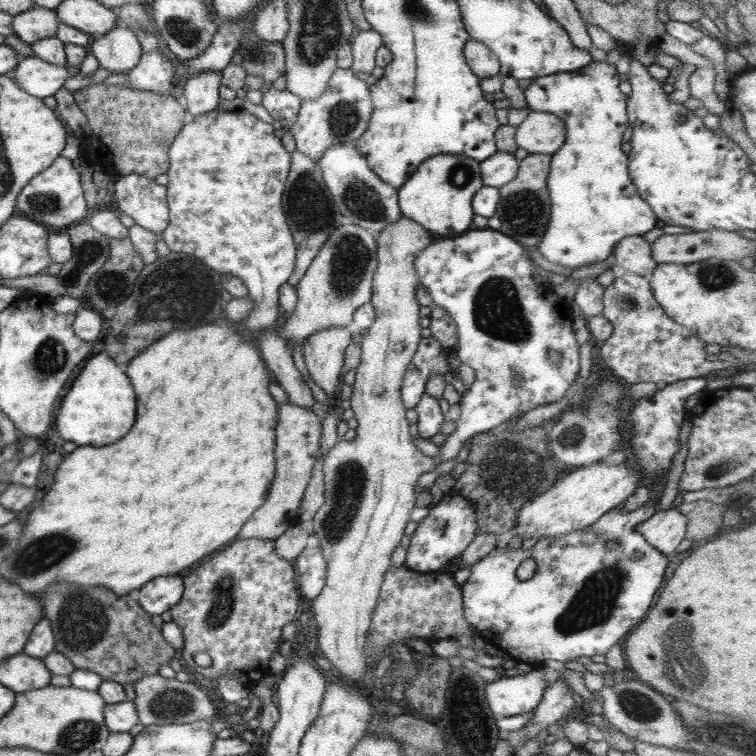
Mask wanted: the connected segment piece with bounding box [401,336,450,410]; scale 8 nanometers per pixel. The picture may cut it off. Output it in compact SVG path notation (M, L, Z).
M432 336L422 338L413 359L408 365L401 388L402 404L406 410L414 409L425 395L428 379L432 374L443 376L450 371L448 351Z

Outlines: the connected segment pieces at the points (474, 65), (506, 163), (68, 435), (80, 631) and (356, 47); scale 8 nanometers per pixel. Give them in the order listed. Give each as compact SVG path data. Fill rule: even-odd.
M468 39L463 53L472 73L480 80L499 75L501 68L499 58L483 42Z
M497 151L480 163L481 177L486 186L500 188L516 178L519 163L513 154Z
M98 354L88 360L57 413L57 430L64 440L78 446L108 446L132 430L136 420L136 396L120 367L110 360L110 356Z
M68 582L52 584L46 590L44 596L44 616L51 622L55 636L55 650L65 654L76 669L91 670L102 676L103 680L118 682L118 684L133 684L144 675L156 674L160 665L170 664L176 656L176 649L166 642L161 633L161 628L151 621L148 614L140 603L125 594L116 596L114 592L94 586L94 588L82 588Z
M371 27L355 33L350 43L353 52L352 70L363 77L370 75L376 68L375 54L383 45L383 38Z

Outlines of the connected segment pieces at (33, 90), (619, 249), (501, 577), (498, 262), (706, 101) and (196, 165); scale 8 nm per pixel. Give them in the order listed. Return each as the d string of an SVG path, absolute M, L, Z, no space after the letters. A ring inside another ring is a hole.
M36 56L21 58L11 77L32 96L43 99L54 96L68 80L68 68L55 65Z
M642 236L621 238L614 247L611 257L615 261L615 269L636 274L649 279L658 268L651 257L651 244Z
M650 502L631 511L618 506L601 516L592 527L566 536L543 538L531 550L492 550L480 562L470 566L470 576L459 586L462 589L466 620L478 636L522 662L541 666L545 660L565 663L580 656L592 658L596 654L605 655L622 636L627 636L643 620L654 602L654 594L663 586L668 558L648 544L638 531L638 526L646 522L658 509L656 504ZM593 530L601 532L601 539L598 546L587 547L583 538L587 532ZM609 540L617 540L613 549L604 547ZM528 558L536 561L536 570L530 579L519 581L516 578L516 568Z
M470 228L456 238L435 241L427 246L415 258L414 268L419 284L428 289L433 304L446 310L458 328L453 355L458 355L473 371L466 394L458 404L460 419L456 422L456 430L447 436L446 442L440 446L440 454L434 457L438 464L455 459L462 444L468 443L474 435L498 428L518 413L564 400L565 392L580 370L580 345L572 328L575 317L570 304L554 292L552 285L534 282L533 264L527 248L501 230ZM552 350L562 354L560 366L548 364L546 357Z
M712 67L697 68L688 78L690 83L689 90L691 96L702 100L704 107L710 113L721 115L727 107L724 105L725 102L720 101L716 96L716 91L714 90L716 76L716 71Z
M218 108L200 114L200 116L195 116L189 123L184 125L182 130L177 134L177 137L172 141L168 149L169 167L165 172L168 175L166 190L169 223L165 230L161 232L160 240L164 241L172 252L194 255L221 276L230 274L230 276L240 278L240 280L245 283L245 286L249 290L248 298L254 302L254 311L250 312L246 320L241 322L241 324L245 325L246 329L250 330L252 334L256 334L256 331L260 331L262 328L272 328L272 326L275 325L279 327L282 324L284 319L278 318L278 310L280 310L280 293L278 293L278 289L280 289L282 284L286 284L290 277L294 275L297 257L297 246L290 232L290 227L288 226L287 218L281 203L282 193L284 192L287 176L289 175L291 167L291 154L284 148L281 140L274 135L274 130L272 124L258 119L254 114L251 114L244 108L233 111L223 111Z

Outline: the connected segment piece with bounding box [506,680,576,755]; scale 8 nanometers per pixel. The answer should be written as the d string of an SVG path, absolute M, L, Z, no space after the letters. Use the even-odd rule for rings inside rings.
M557 680L550 687L545 688L540 704L533 709L530 722L518 730L512 731L506 738L512 755L518 746L525 745L528 740L540 734L548 726L552 726L562 718L570 718L576 702L572 699L572 689L567 686L568 683Z

